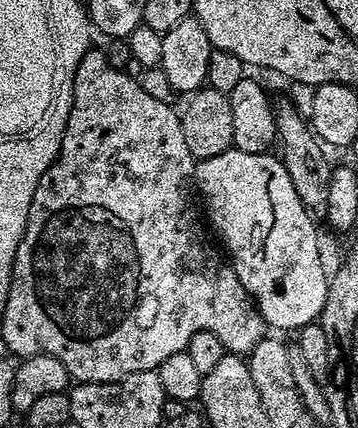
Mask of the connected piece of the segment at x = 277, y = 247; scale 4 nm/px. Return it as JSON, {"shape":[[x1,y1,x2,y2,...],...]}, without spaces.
{"shape":[[225,150,220,156,201,159,195,165,192,182,202,193,205,221,208,226,210,221,226,245,225,253,240,284,254,299,267,327,297,332,322,314,328,270,326,274,322,267,311,211,296,196,292,176,288,176,281,157,272,155]]}

